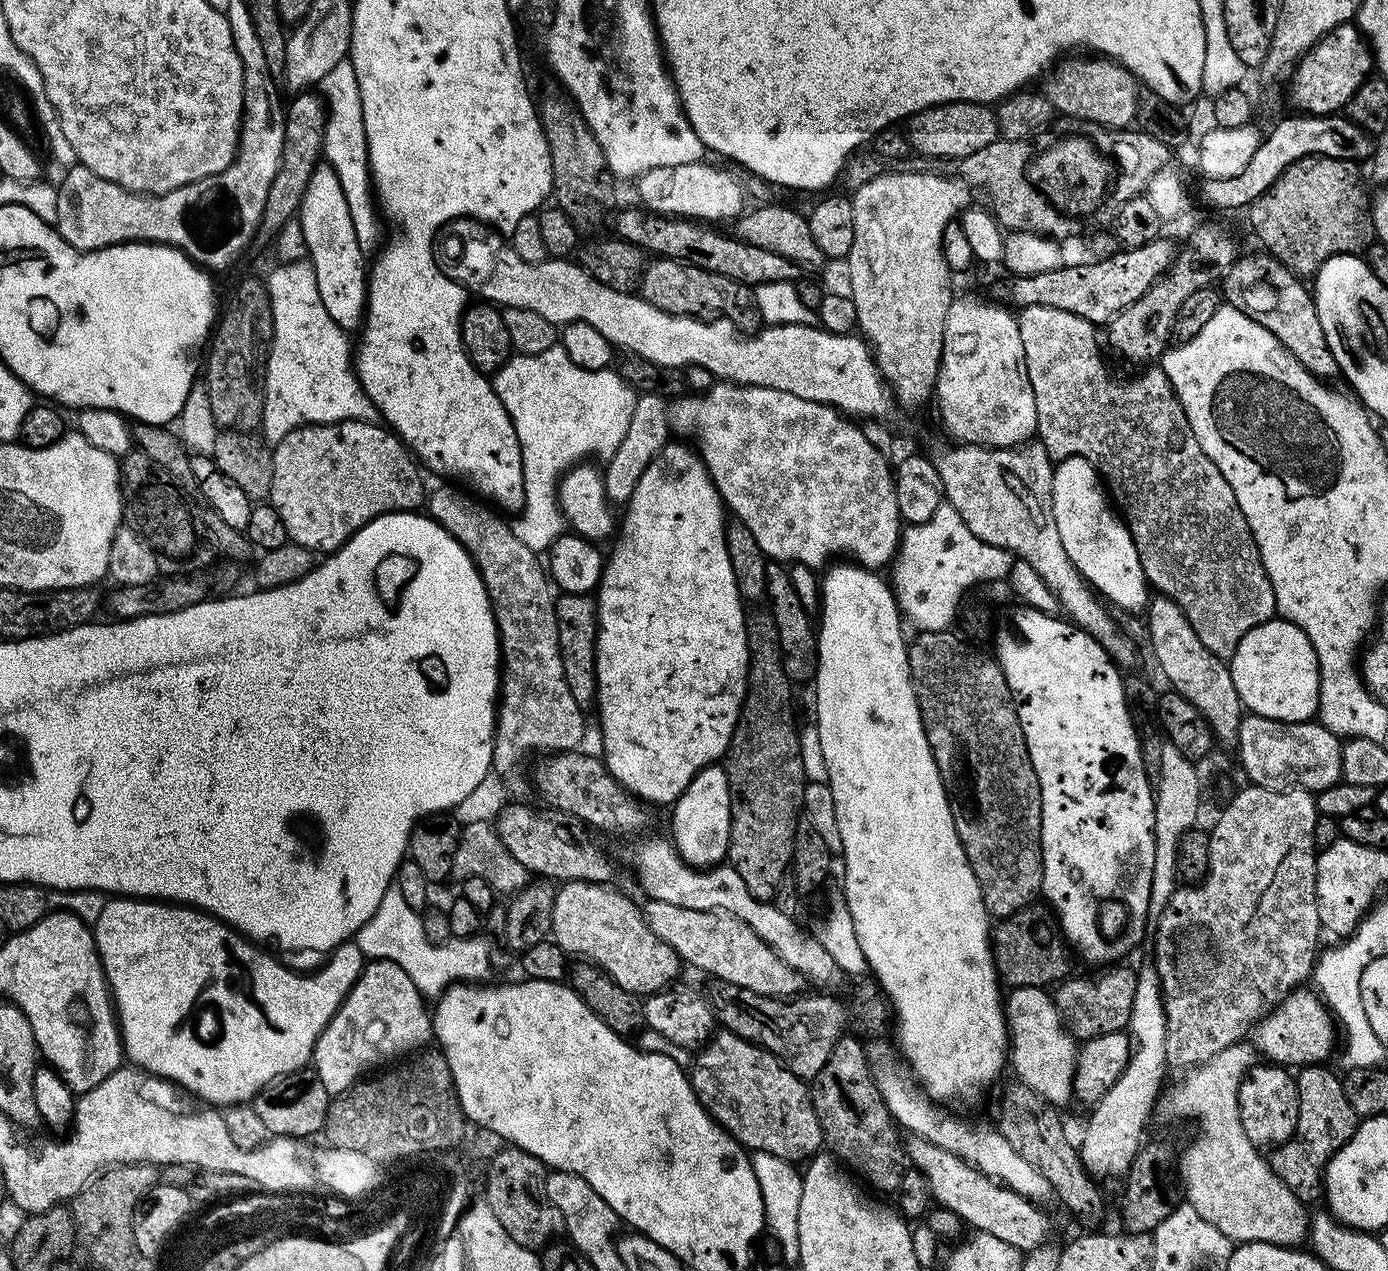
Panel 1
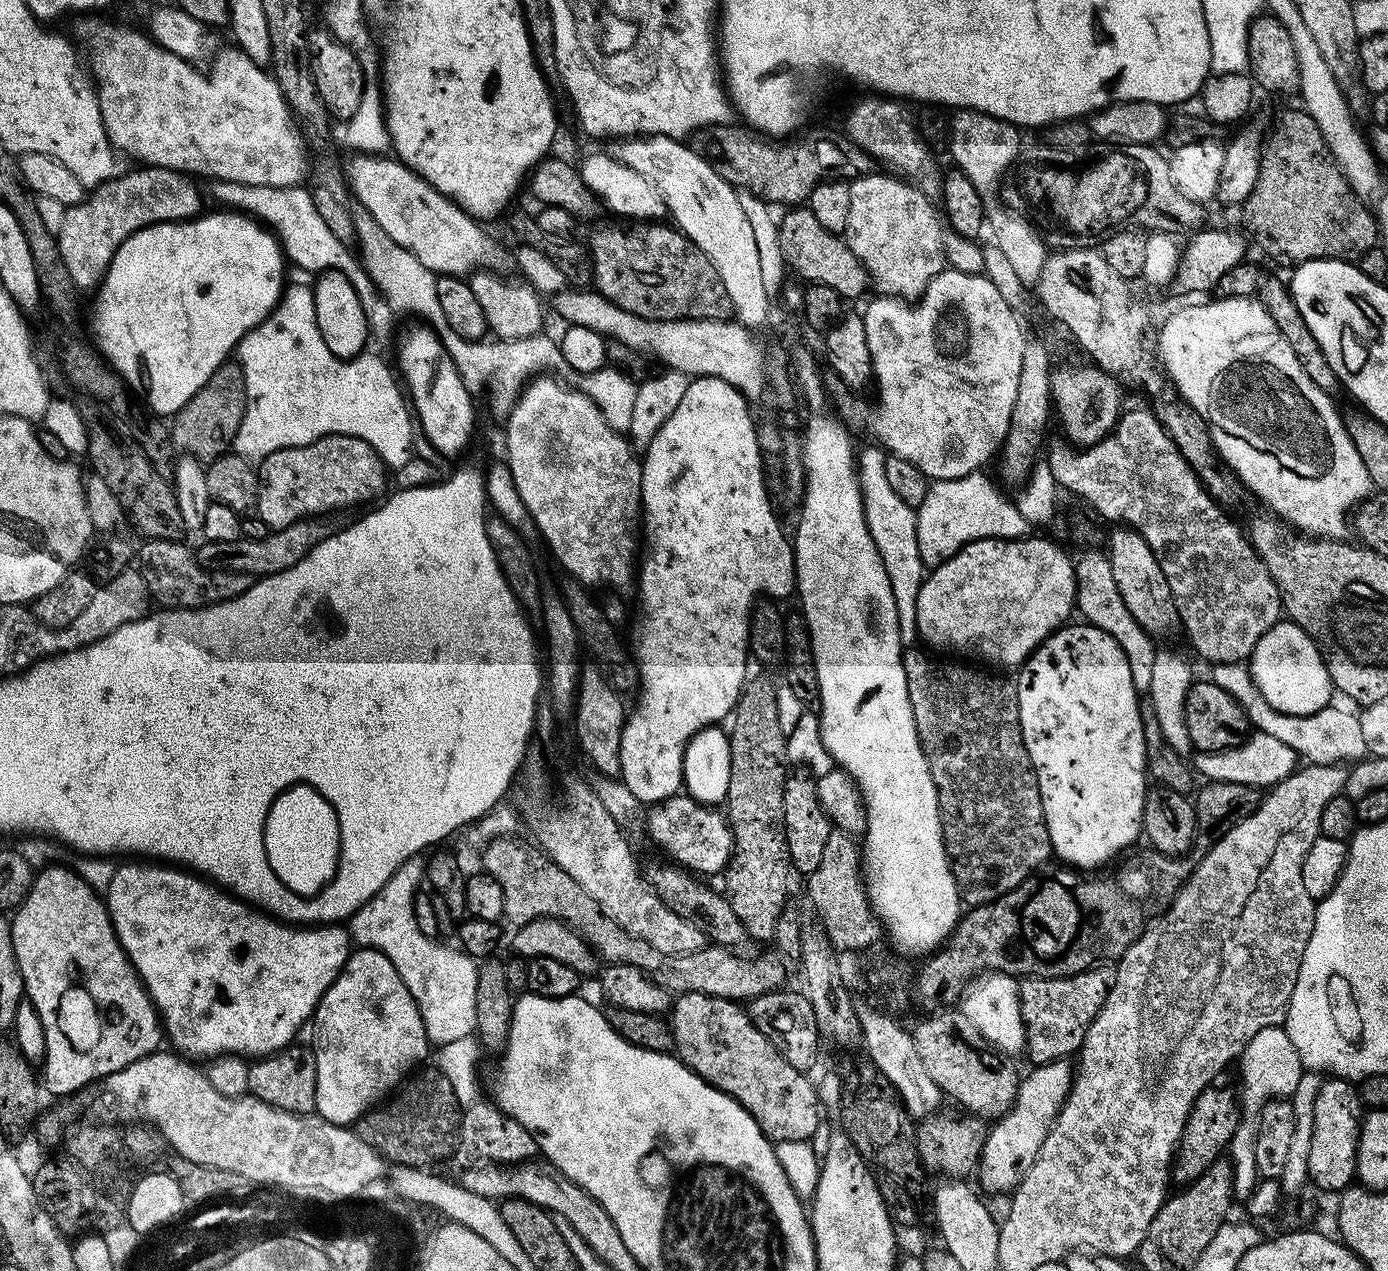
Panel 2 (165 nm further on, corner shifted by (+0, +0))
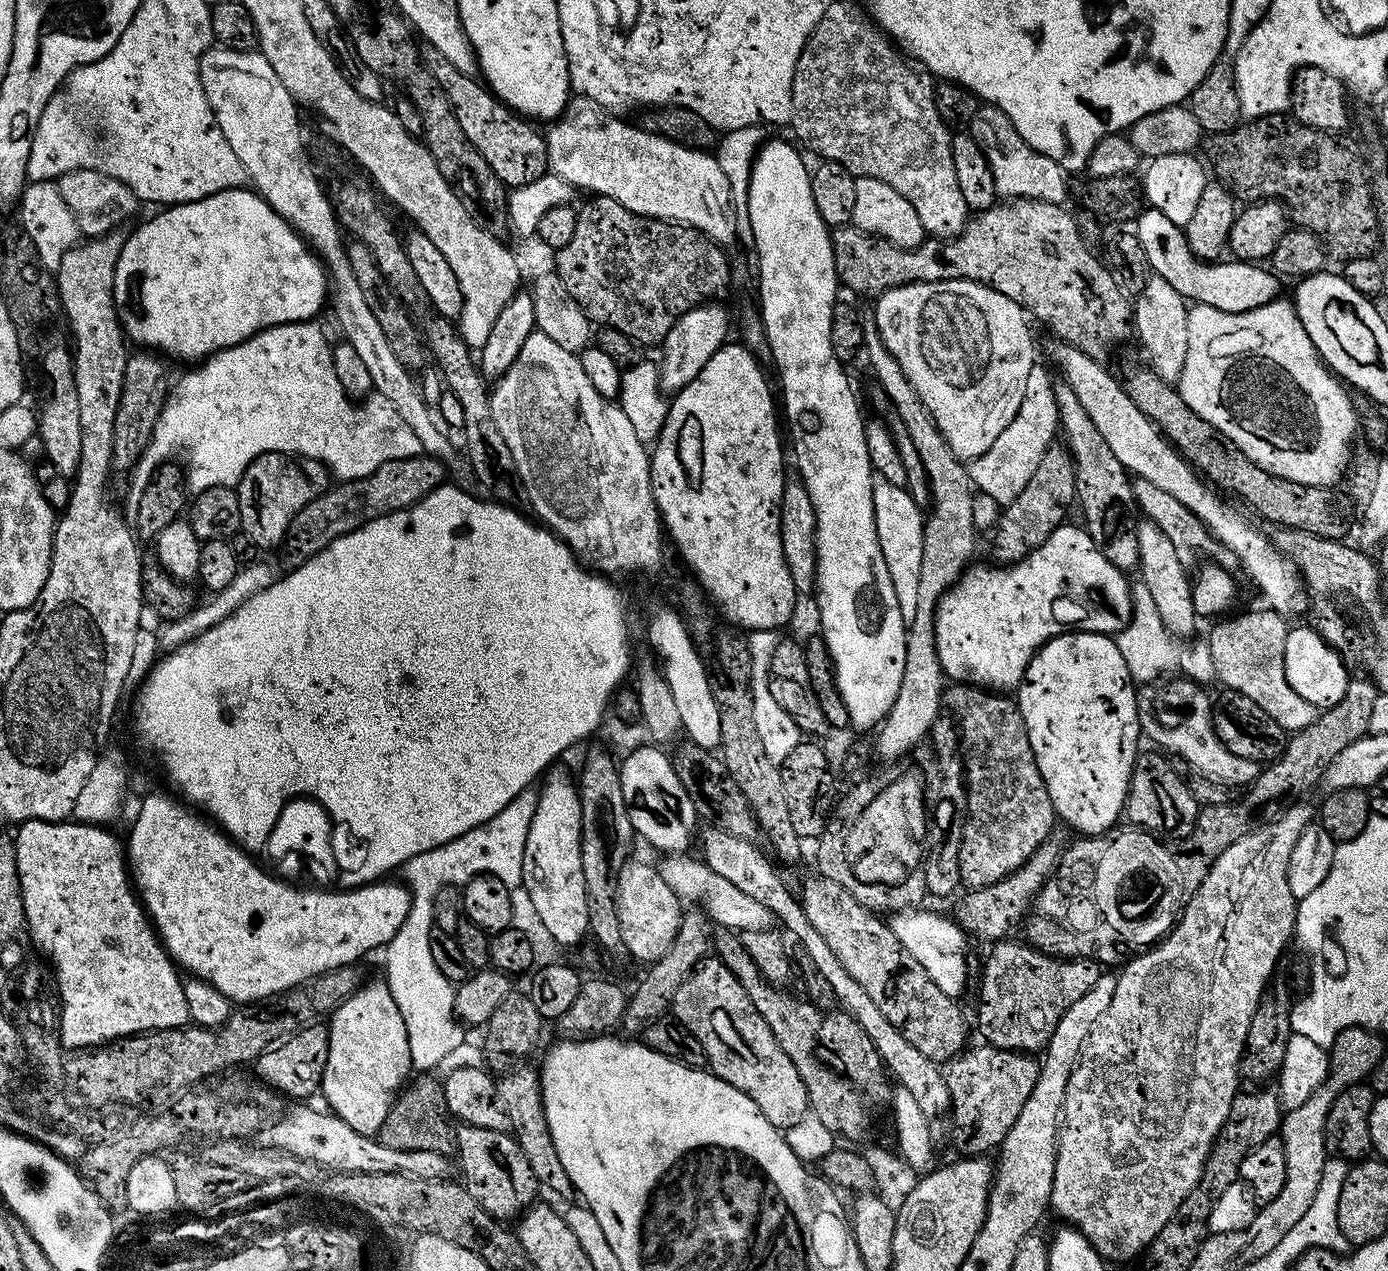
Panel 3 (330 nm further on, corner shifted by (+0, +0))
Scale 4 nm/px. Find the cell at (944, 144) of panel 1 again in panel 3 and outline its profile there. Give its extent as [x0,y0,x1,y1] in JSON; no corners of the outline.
[970,103,1068,204]

